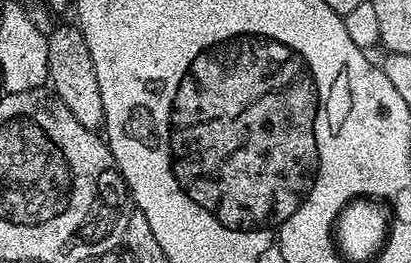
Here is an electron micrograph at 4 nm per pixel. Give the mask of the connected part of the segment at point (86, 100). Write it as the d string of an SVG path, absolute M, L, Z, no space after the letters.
M75 23L60 24L53 32L47 33L48 38L48 84L51 91L82 122L82 126L93 130L103 129L104 111L102 110L102 90L98 90L98 74L94 74L94 58L90 58L90 46L86 46L86 38Z

